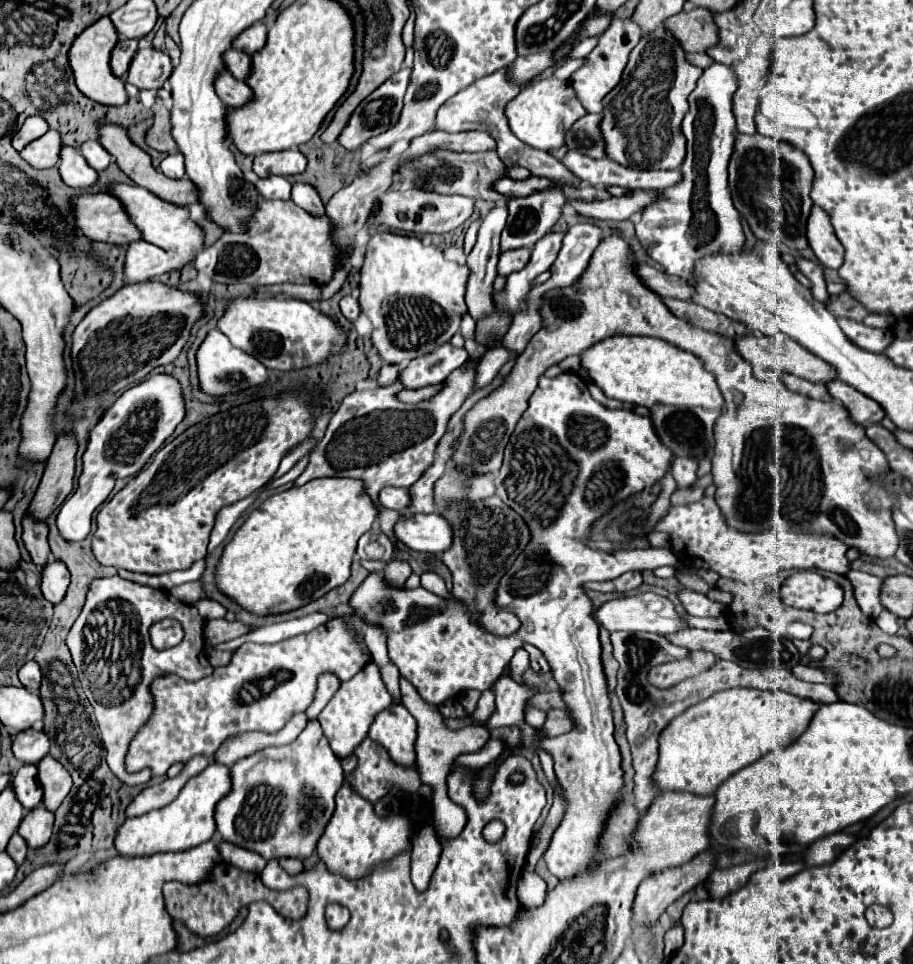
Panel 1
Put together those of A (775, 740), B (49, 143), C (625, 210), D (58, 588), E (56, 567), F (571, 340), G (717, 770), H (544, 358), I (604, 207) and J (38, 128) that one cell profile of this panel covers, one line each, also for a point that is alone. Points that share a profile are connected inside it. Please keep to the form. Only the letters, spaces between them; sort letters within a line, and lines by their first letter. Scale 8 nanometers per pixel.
A G
B
C I
D E
F H
J

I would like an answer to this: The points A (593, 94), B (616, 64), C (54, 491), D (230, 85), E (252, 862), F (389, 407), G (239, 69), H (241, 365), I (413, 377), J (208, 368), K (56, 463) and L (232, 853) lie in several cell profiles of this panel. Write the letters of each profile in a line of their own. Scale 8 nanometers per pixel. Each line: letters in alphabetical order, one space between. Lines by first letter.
A B
C K
D
E L
F
G
H J
I

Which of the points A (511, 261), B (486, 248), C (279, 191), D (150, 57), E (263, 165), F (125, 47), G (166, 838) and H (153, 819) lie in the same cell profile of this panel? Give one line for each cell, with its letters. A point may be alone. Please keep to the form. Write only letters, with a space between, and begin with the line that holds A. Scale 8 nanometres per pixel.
A
B
C
D
E
F
G H

